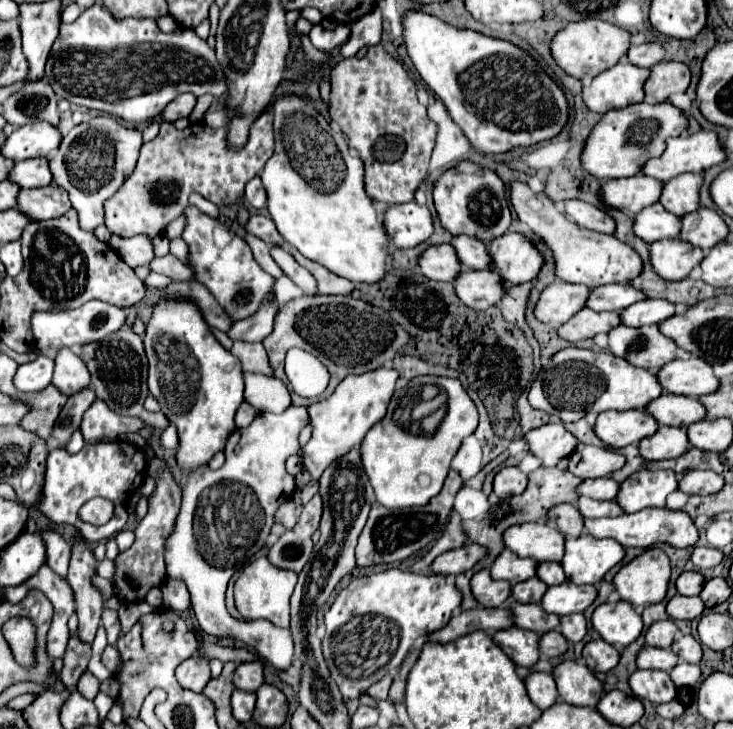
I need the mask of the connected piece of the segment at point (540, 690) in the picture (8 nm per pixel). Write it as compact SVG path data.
M532 673L526 679L526 689L532 703L542 711L552 707L558 701L558 689L550 673Z

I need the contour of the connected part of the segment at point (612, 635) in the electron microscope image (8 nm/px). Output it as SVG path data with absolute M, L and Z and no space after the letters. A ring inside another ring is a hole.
M626 601L604 603L592 615L592 625L604 641L618 647L628 647L642 633L642 617Z

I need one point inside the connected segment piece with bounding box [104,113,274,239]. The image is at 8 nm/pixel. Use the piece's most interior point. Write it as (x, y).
(175, 163)

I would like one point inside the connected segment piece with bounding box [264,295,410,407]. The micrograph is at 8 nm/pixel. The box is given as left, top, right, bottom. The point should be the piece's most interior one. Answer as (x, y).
(349, 336)

